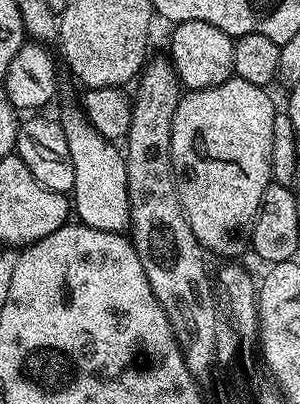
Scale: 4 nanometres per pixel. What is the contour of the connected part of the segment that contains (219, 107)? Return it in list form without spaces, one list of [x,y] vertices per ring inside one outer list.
[[[234,75],[219,83],[219,87],[186,92],[171,123],[173,175],[187,223],[191,223],[191,231],[195,231],[195,239],[199,239],[201,248],[225,257],[221,259],[240,258],[237,256],[247,249],[263,191],[267,191],[271,184],[271,134],[275,132],[278,110],[265,92],[262,86],[247,83]]]

